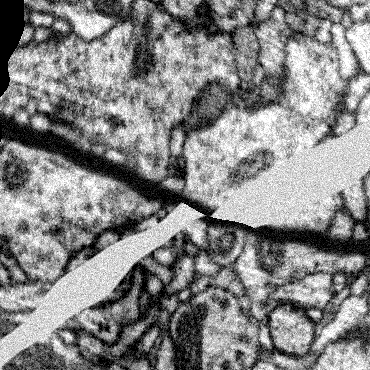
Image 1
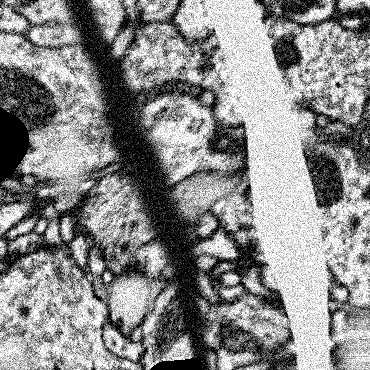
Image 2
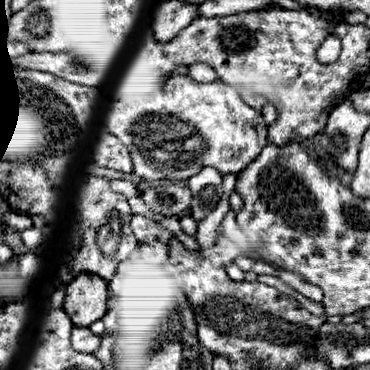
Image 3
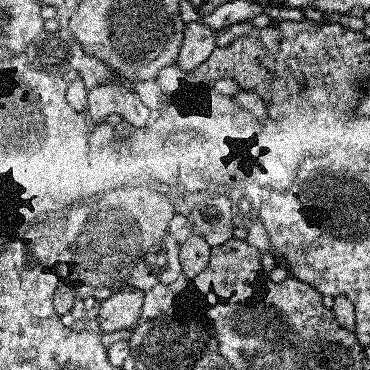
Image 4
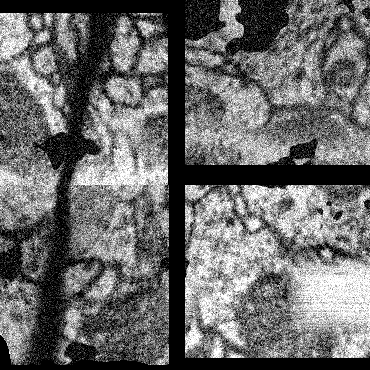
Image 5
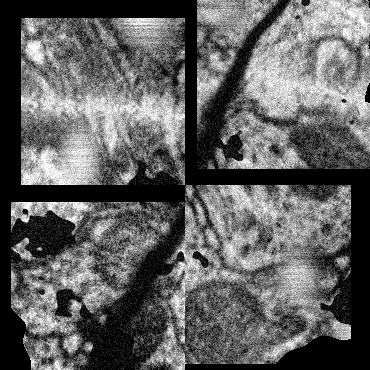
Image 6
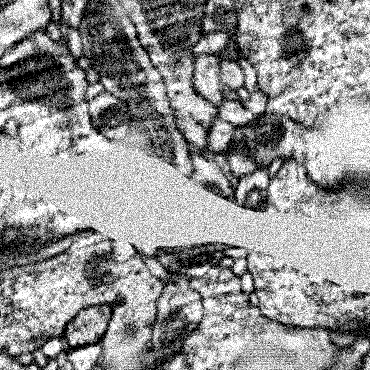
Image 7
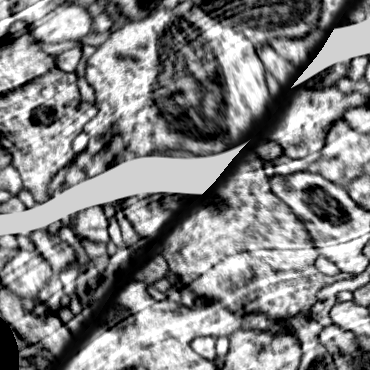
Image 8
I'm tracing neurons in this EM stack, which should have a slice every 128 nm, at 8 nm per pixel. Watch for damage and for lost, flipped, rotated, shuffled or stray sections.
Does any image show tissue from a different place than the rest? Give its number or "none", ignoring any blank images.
8

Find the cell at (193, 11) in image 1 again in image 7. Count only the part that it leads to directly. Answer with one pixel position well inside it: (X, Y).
(206, 72)

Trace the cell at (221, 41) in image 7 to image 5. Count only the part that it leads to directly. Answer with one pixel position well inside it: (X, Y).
(146, 28)

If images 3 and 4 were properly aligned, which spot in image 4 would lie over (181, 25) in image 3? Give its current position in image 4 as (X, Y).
(213, 41)

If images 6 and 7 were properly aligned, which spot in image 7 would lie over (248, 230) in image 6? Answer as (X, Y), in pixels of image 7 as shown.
(284, 294)

